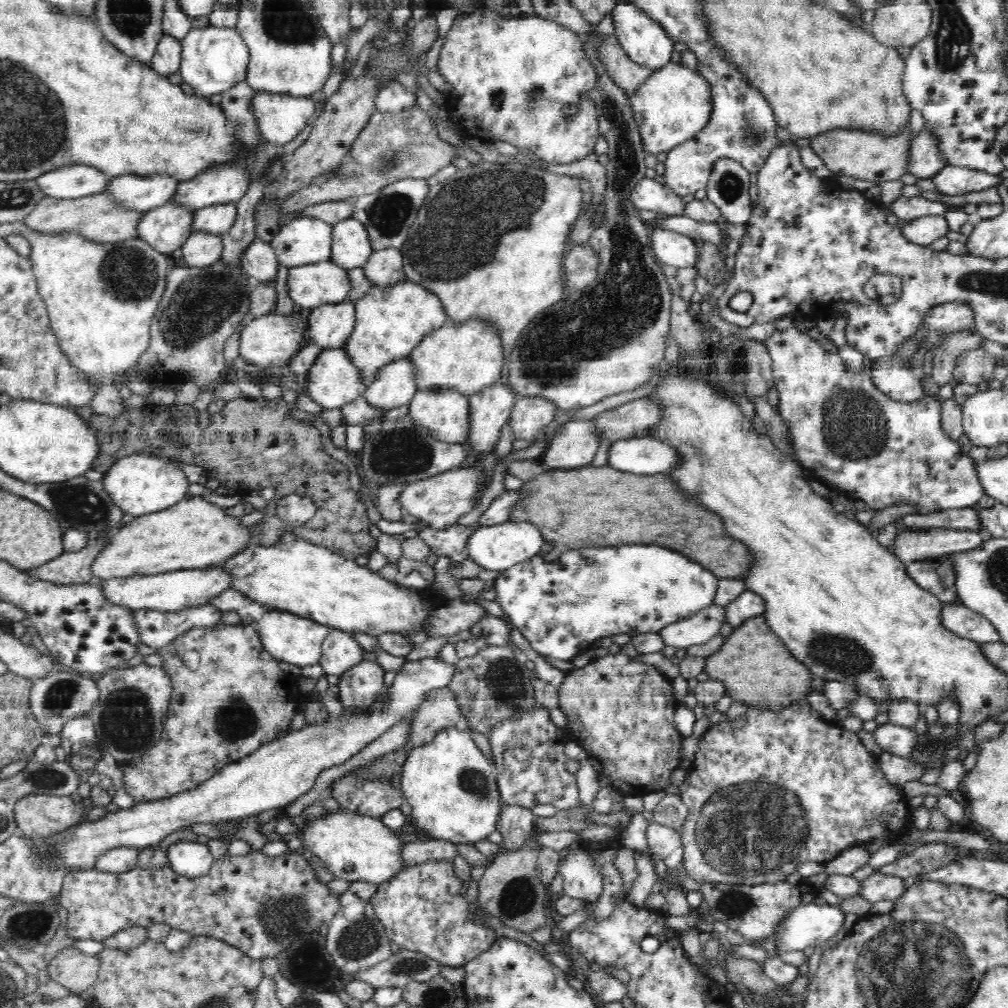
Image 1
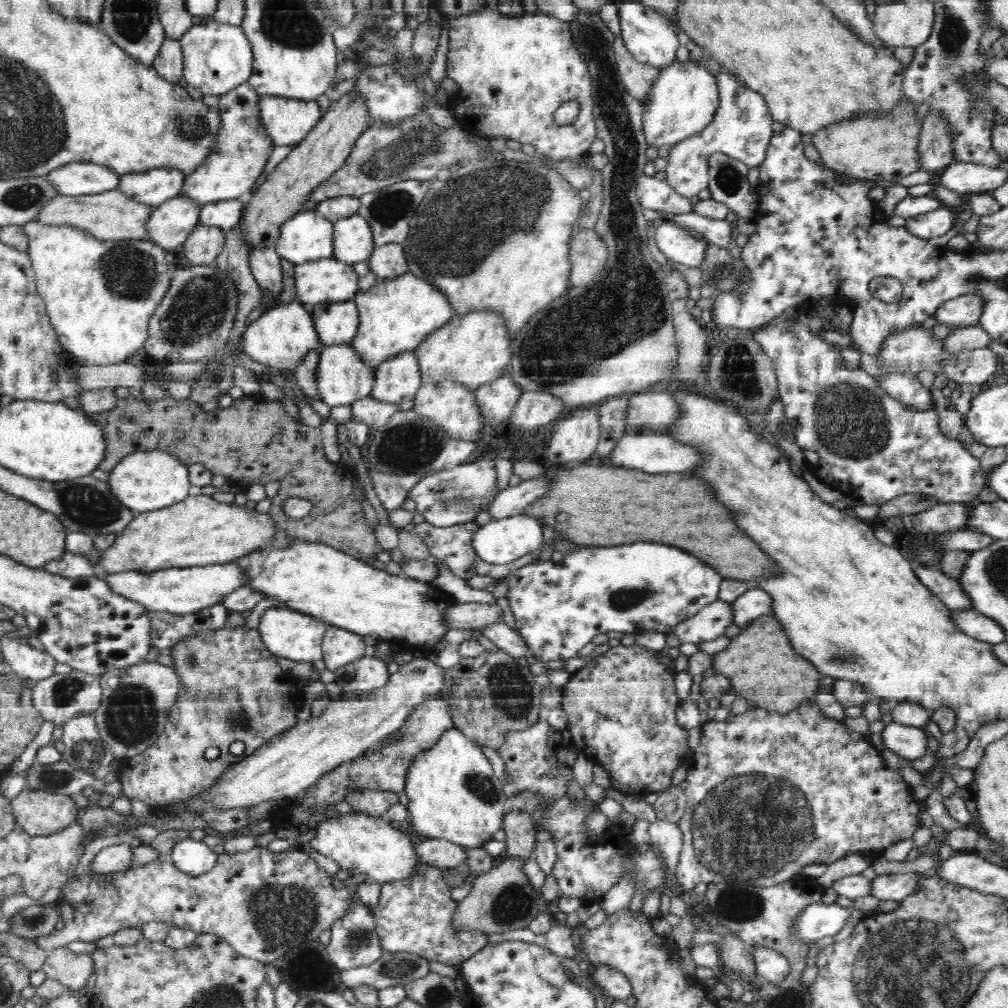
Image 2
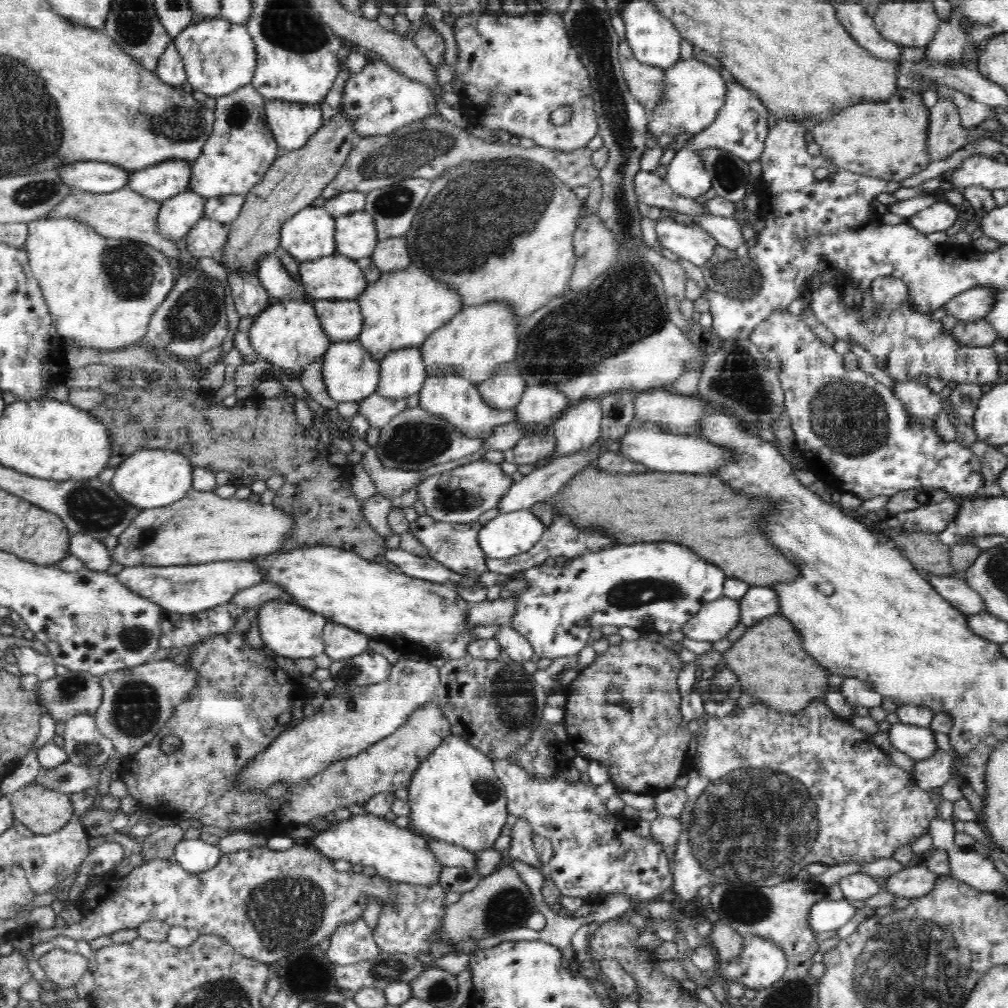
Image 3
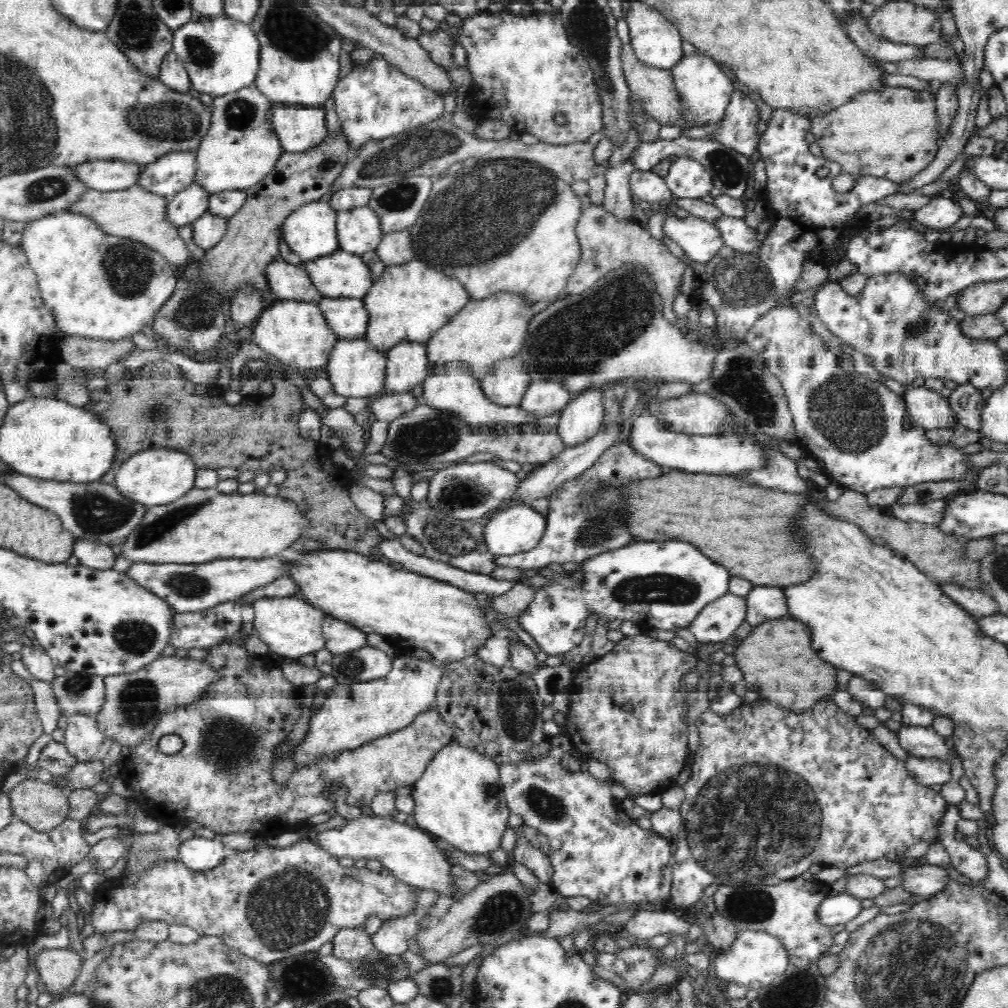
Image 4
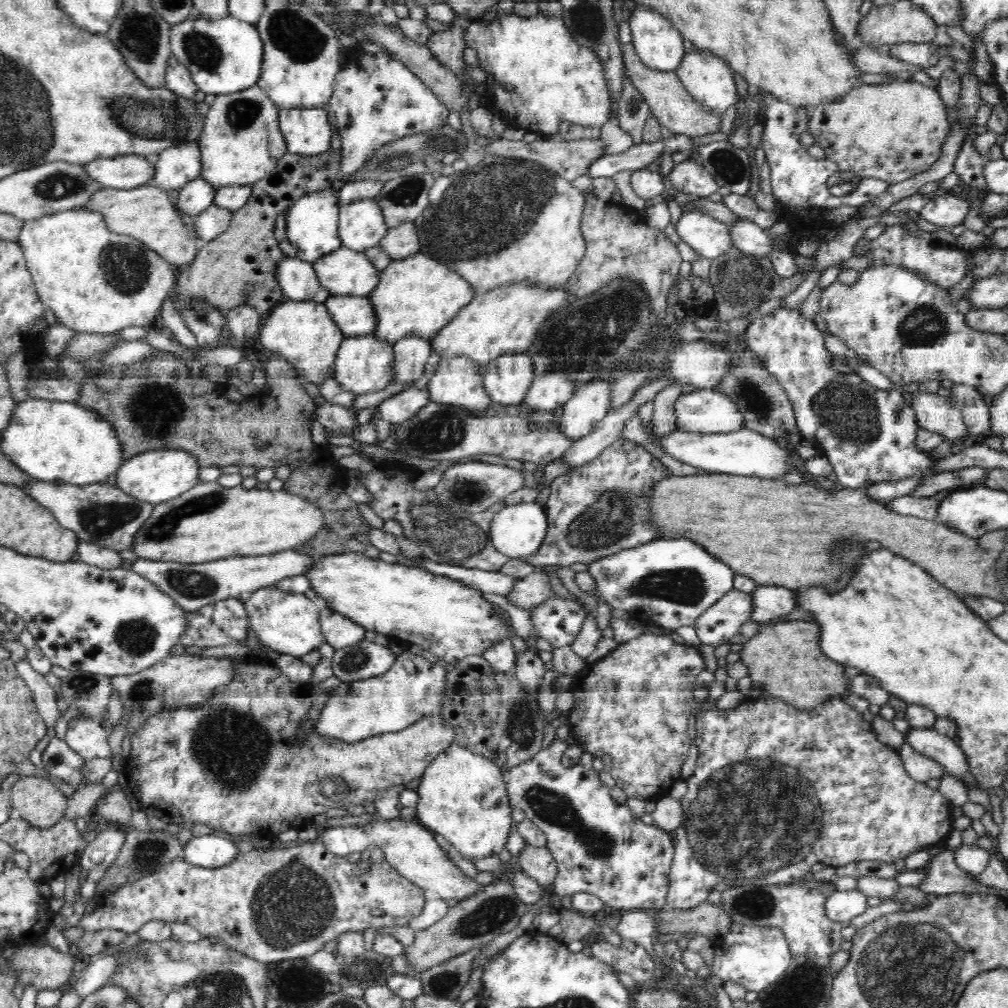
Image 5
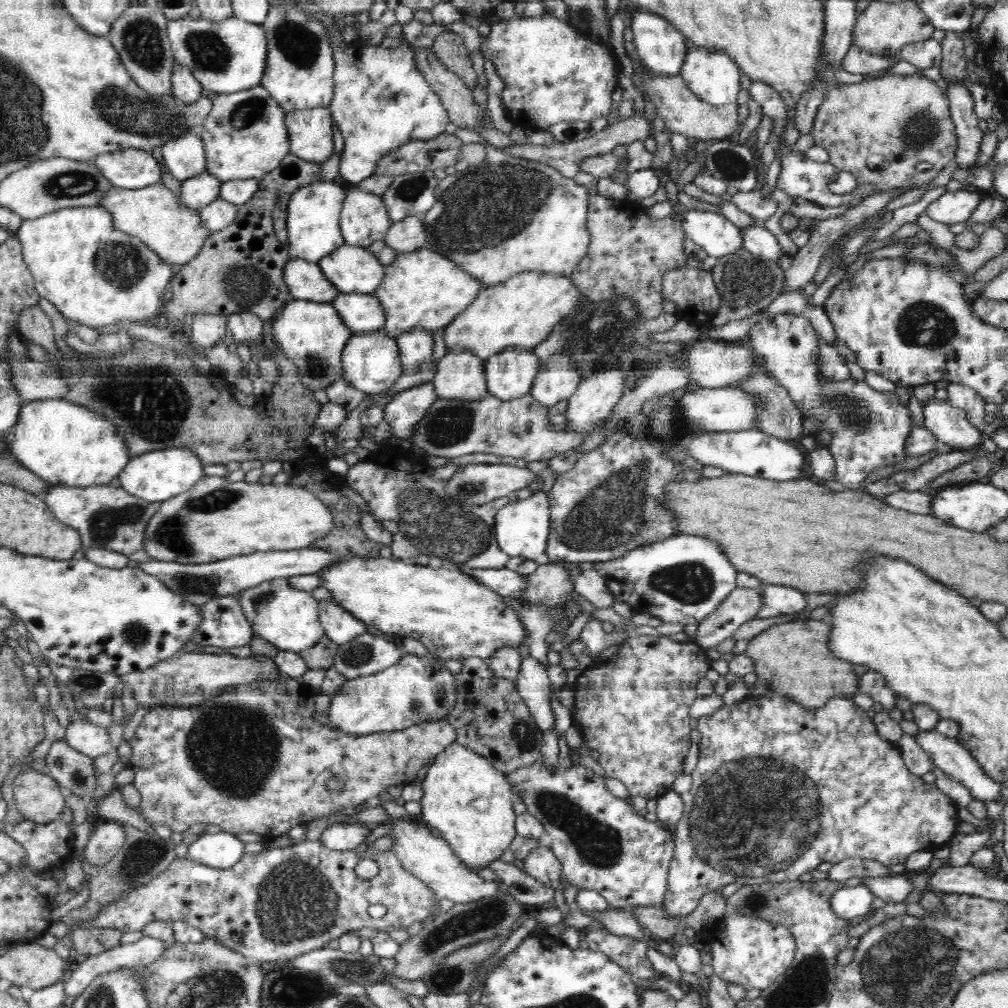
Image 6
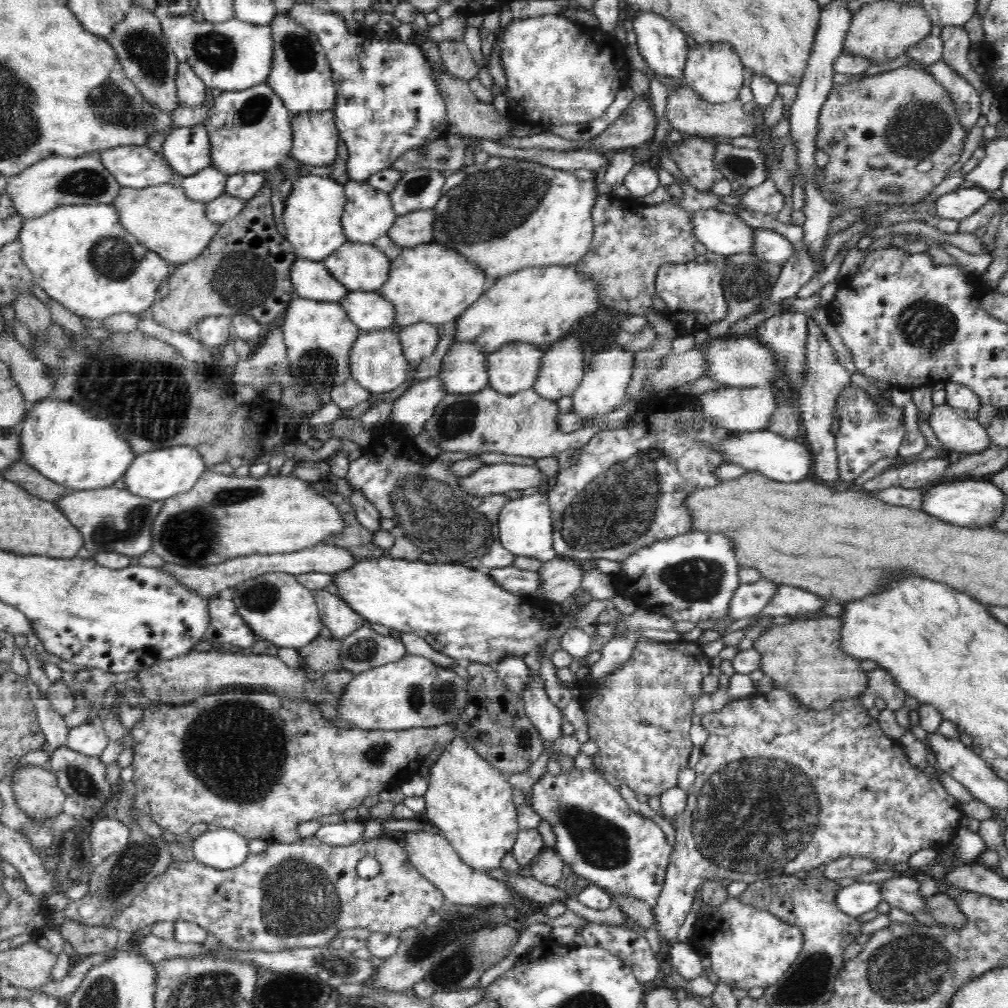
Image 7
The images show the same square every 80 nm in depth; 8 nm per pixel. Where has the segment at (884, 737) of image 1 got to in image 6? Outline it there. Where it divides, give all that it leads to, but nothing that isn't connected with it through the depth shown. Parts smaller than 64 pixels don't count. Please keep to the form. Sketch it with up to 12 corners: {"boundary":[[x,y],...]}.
{"boundary":[[935,730],[915,738],[938,769],[974,799],[1001,799],[970,752]]}

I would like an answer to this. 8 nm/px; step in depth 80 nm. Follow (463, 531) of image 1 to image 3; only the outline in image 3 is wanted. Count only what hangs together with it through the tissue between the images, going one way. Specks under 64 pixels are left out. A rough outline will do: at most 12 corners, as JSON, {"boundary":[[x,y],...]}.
{"boundary":[[478,521],[410,523],[428,555],[477,578],[487,570]]}

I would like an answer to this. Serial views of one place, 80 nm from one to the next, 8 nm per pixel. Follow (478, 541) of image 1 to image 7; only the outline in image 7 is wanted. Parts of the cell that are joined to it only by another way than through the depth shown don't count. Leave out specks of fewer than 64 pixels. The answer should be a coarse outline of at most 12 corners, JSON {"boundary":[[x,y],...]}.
{"boundary":[[547,491],[508,501],[499,539],[515,556],[552,560]]}

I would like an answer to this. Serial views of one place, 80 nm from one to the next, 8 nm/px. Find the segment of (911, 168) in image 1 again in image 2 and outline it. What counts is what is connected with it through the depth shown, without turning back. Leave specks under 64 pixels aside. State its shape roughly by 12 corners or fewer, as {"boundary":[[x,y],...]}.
{"boundary":[[935,110],[918,137],[919,170],[936,172],[954,162],[947,120]]}

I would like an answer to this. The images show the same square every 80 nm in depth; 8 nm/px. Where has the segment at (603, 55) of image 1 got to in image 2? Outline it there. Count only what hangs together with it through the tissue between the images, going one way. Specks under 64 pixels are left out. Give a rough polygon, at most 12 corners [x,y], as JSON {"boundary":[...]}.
{"boundary":[[621,36],[615,67],[628,94],[647,102],[661,69],[635,59]]}

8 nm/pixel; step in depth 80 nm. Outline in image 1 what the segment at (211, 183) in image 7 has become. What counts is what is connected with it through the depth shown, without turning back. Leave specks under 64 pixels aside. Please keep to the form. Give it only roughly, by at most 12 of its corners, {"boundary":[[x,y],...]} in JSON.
{"boundary":[[170,200],[144,214],[137,239],[171,256],[193,233],[194,208]]}

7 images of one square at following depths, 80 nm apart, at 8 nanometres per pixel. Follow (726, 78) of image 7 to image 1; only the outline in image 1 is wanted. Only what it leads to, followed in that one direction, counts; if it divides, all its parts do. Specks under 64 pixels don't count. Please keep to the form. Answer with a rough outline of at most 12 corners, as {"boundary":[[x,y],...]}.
{"boundary":[[655,69],[629,103],[644,152],[696,136],[714,101],[702,73]]}

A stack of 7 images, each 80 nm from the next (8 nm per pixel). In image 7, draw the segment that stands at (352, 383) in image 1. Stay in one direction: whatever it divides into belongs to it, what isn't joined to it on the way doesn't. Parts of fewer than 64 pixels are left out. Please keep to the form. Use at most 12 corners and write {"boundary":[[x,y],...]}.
{"boundary":[[392,328],[360,331],[350,379],[376,394],[408,380],[411,364]]}

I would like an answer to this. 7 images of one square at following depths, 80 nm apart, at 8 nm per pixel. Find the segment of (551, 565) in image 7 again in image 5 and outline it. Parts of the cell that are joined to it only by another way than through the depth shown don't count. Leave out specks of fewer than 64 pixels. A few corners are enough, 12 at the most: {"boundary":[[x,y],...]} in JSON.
{"boundary":[[548,568],[517,579],[505,594],[512,606],[533,608],[555,595]]}

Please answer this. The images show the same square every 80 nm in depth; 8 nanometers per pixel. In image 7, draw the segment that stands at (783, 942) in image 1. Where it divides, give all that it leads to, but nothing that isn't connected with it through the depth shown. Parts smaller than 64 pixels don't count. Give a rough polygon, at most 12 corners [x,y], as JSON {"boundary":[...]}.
{"boundary":[[876,882],[842,887],[835,903],[848,916],[876,909],[882,892]]}

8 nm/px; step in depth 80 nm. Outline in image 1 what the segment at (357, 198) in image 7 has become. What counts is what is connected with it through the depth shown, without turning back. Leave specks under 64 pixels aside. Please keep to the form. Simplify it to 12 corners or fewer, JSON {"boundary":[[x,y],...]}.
{"boundary":[[333,224],[331,261],[364,267],[373,254],[367,226]]}

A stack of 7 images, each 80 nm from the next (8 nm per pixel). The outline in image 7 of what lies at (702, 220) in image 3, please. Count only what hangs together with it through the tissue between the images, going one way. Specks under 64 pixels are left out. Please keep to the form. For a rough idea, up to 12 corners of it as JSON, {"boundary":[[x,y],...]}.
{"boundary":[[757,230],[759,260],[784,266],[795,244],[772,230]]}

